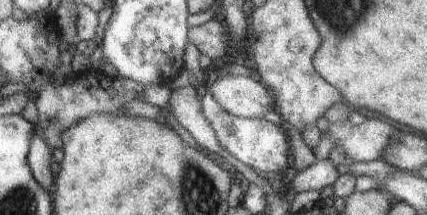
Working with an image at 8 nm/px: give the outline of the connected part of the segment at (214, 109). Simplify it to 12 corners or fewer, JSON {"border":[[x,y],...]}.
{"border":[[209,90],[219,145],[263,177],[288,167],[287,126],[241,118]]}

